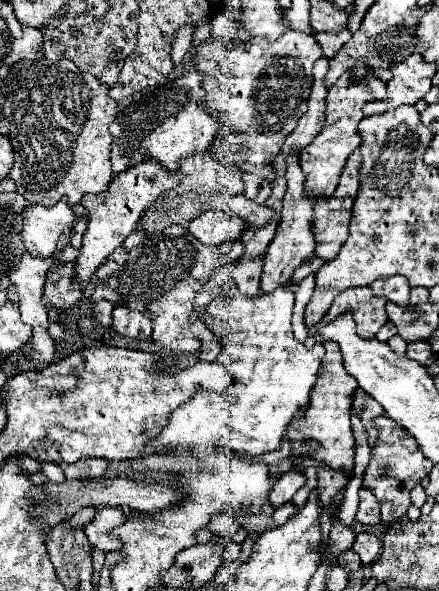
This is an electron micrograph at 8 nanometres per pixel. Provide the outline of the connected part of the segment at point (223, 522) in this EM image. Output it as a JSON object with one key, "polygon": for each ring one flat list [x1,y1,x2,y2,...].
{"polygon":[[214,516,210,522,210,531,224,537,233,536,238,528,240,525,230,516]]}

